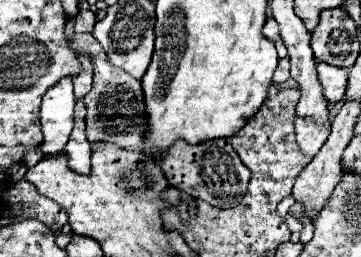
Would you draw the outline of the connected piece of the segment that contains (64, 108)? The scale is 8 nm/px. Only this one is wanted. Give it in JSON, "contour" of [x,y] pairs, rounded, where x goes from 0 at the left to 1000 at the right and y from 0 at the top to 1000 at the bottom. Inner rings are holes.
{"contour":[[[177,300],[161,331],[139,339],[116,377],[111,479],[122,549],[111,564],[122,603],[166,595],[199,510],[199,440],[205,440],[205,354],[199,300]]]}

